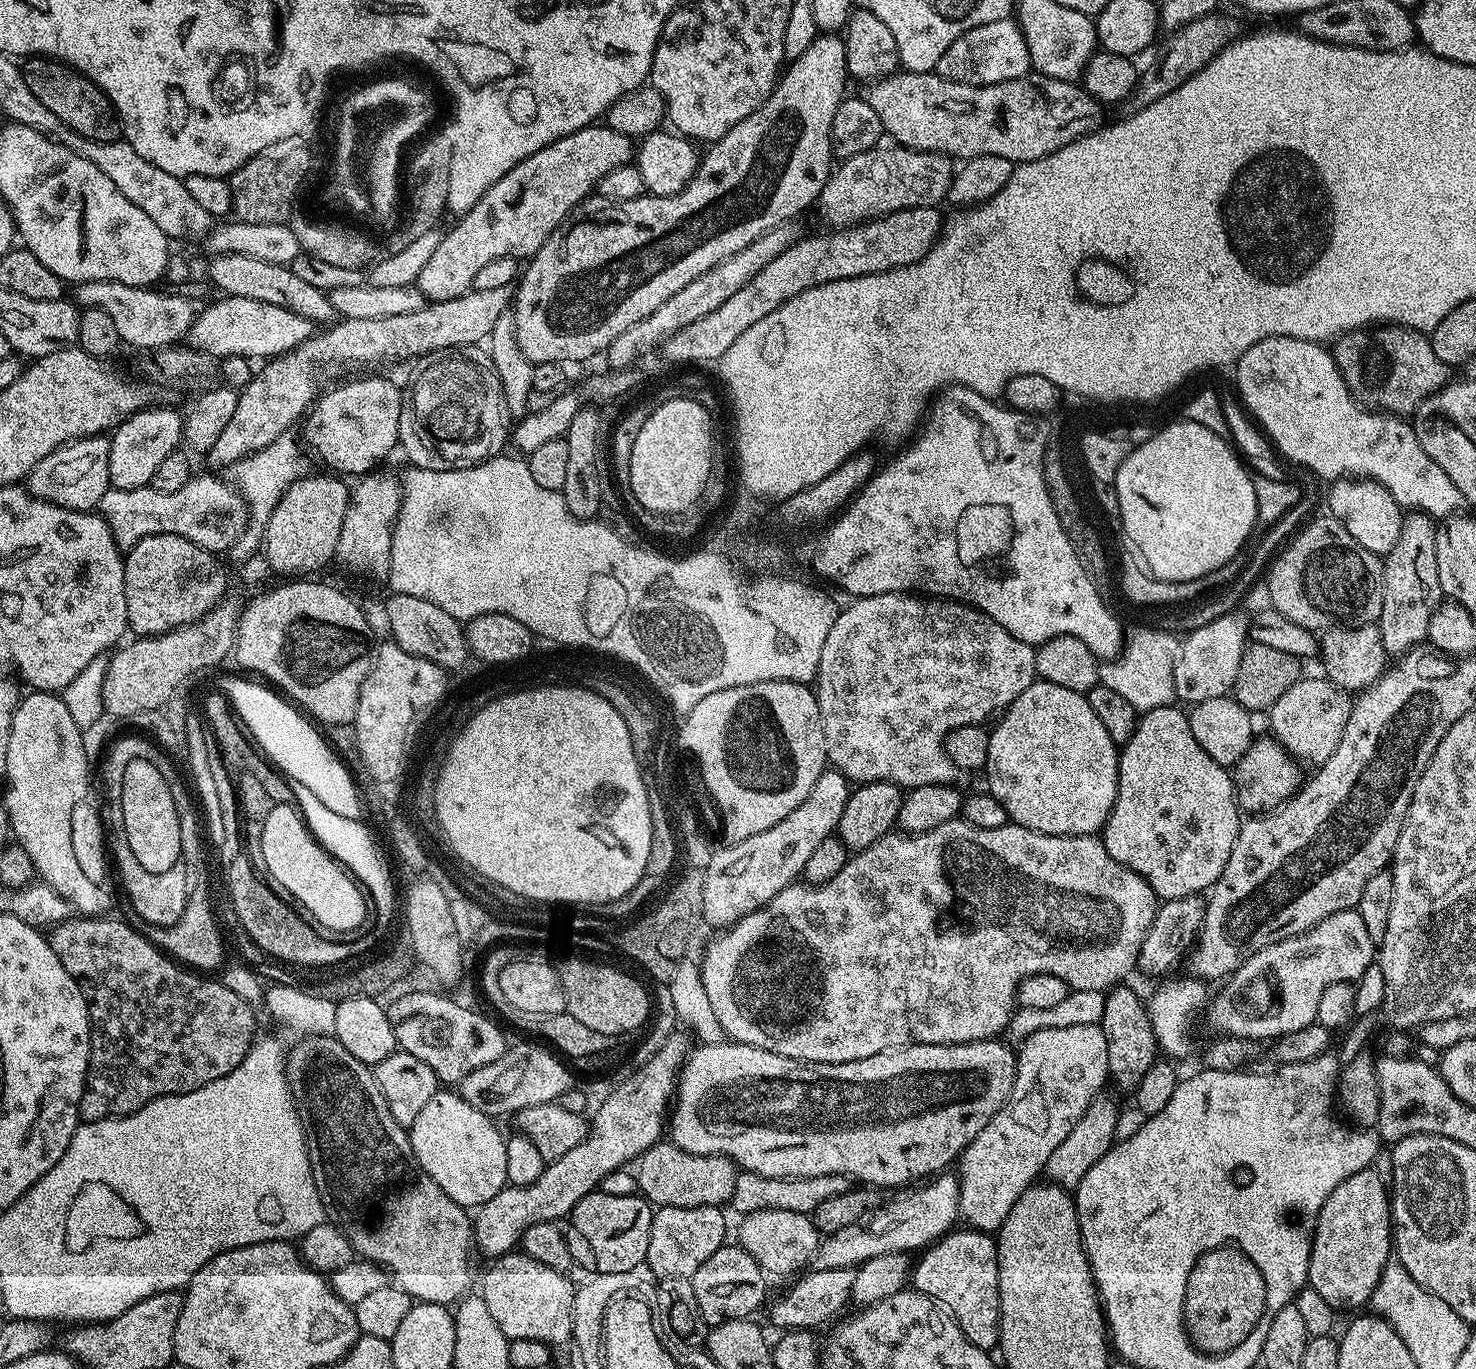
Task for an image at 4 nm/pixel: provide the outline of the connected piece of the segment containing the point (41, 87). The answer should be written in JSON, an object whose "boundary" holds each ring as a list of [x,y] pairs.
{"boundary":[[[32,58],[23,65],[24,81],[30,90],[68,128],[73,128],[88,140],[114,142],[121,139],[122,121],[116,114],[111,100],[92,80],[88,80],[75,68],[51,58]]]}

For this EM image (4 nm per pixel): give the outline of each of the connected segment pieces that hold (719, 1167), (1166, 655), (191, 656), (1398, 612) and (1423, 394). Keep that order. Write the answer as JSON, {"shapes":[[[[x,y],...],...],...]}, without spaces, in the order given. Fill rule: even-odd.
{"shapes":[[[[661,1142],[650,1146],[650,1150],[644,1152],[634,1171],[639,1195],[656,1208],[720,1208],[732,1199],[738,1169],[728,1156],[699,1156],[682,1150],[674,1143]]],[[[1141,628],[1129,635],[1121,653],[1099,665],[1099,683],[1117,691],[1138,712],[1169,707],[1177,697],[1174,686],[1174,664],[1180,654],[1181,639],[1172,632]]],[[[228,598],[186,626],[178,626],[160,636],[141,636],[133,639],[133,644],[117,647],[111,653],[112,660],[107,661],[108,669],[102,682],[105,713],[109,717],[131,718],[142,711],[163,709],[187,676],[222,663],[227,656],[229,659],[236,647],[236,622],[241,611],[241,605]]],[[[1419,510],[1409,511],[1402,522],[1402,534],[1398,534],[1394,550],[1383,557],[1384,593],[1378,627],[1389,657],[1399,658],[1427,641],[1430,618],[1442,602],[1438,582],[1437,527],[1433,517]]],[[[1398,324],[1346,332],[1335,341],[1331,353],[1349,390],[1361,404],[1401,418],[1415,413],[1427,396],[1439,392],[1450,380],[1449,365],[1434,354],[1431,339],[1425,333]]]]}

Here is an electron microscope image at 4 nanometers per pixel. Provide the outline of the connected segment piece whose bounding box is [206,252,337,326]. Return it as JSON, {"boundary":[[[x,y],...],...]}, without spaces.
{"boundary":[[[216,254],[208,264],[207,279],[215,283],[225,296],[238,298],[254,298],[258,302],[270,302],[270,306],[282,306],[286,310],[294,310],[294,314],[302,314],[302,318],[312,321],[316,326],[328,326],[337,319],[334,306],[328,293],[318,290],[318,286],[310,286],[310,282],[298,278],[292,267],[274,262],[262,262],[262,258],[250,258],[246,254]]]}

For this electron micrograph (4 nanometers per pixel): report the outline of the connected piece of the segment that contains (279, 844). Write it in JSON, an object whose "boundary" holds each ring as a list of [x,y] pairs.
{"boundary":[[[295,803],[275,806],[267,815],[262,830],[262,851],[269,866],[268,876],[277,885],[286,886],[293,898],[314,914],[325,926],[350,928],[360,925],[362,905],[354,898],[352,884],[347,884],[347,871],[334,862],[330,853],[312,836],[307,822]]]}

